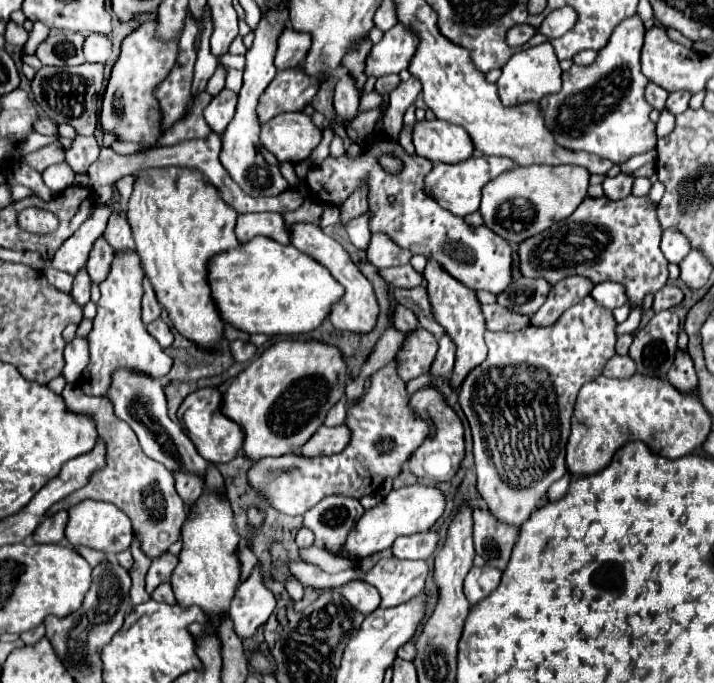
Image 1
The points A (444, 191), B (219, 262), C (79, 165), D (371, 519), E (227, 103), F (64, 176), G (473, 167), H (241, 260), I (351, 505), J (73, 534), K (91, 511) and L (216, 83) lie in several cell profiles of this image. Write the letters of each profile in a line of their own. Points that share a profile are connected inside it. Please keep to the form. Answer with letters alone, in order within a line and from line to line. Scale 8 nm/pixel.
A G
B H
C
D
E
F
I
J K
L

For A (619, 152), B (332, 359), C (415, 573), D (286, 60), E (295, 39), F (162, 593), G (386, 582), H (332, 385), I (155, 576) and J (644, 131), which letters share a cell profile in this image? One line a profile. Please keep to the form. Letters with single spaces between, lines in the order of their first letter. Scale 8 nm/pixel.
A J
B H
C G
D E
F
I

